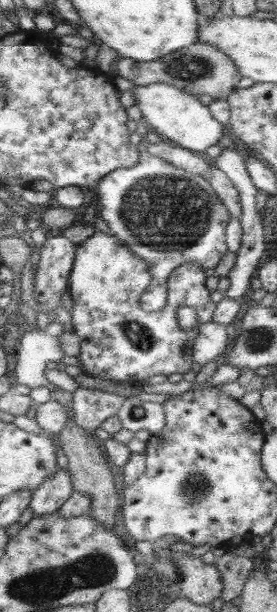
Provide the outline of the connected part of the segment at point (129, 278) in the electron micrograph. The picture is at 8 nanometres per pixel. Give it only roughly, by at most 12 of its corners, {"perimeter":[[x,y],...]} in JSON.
{"perimeter":[[111,231],[79,244],[69,279],[76,372],[123,384],[187,374],[215,320],[206,269],[169,276]]}

